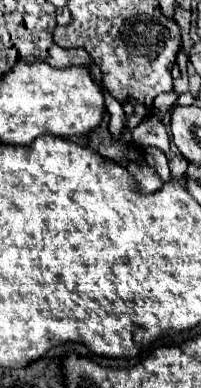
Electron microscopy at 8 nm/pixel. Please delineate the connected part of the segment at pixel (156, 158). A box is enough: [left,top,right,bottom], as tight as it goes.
[146,147,170,181]

